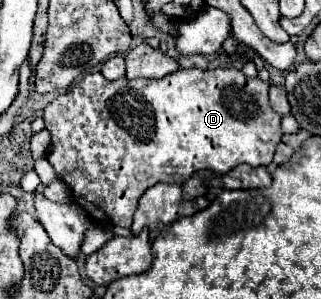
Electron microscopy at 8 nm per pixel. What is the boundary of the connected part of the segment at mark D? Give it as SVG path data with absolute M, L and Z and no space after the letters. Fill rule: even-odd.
M179 68L161 80L119 78L107 82L99 72L85 76L67 94L57 96L45 110L45 128L51 134L51 148L45 156L71 192L71 198L95 222L129 228L139 198L157 182L183 184L193 172L209 168L227 174L239 164L269 166L283 136L281 116L269 104L269 86L259 78L247 78L237 68Z

